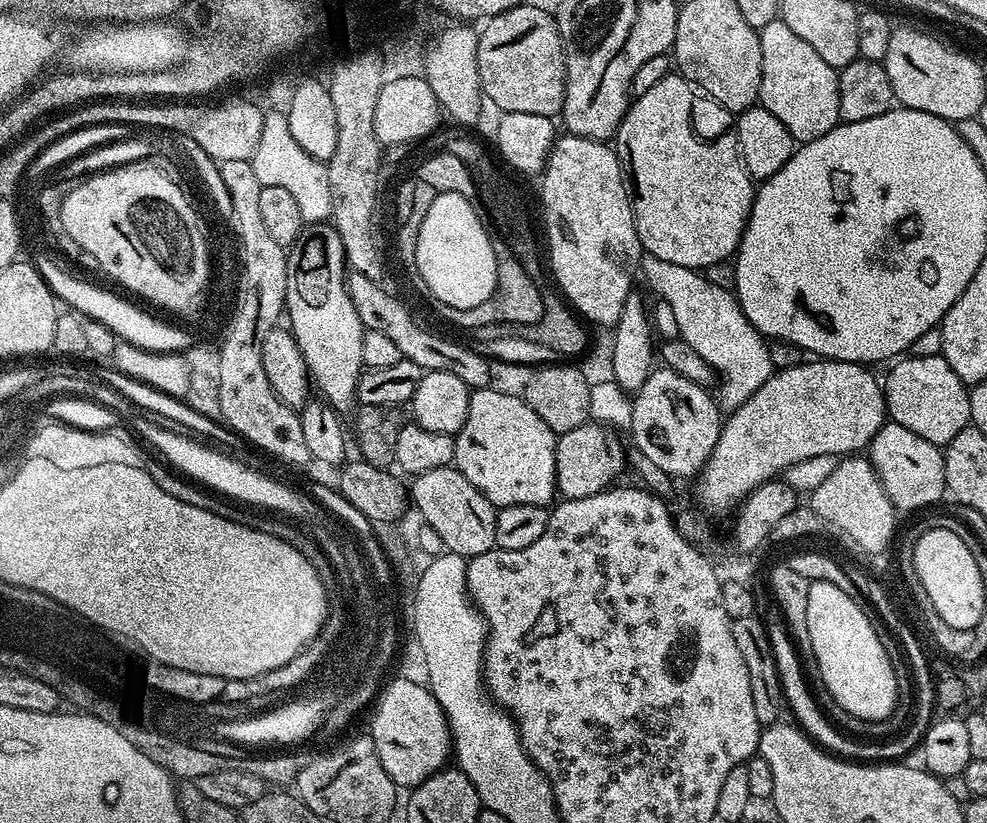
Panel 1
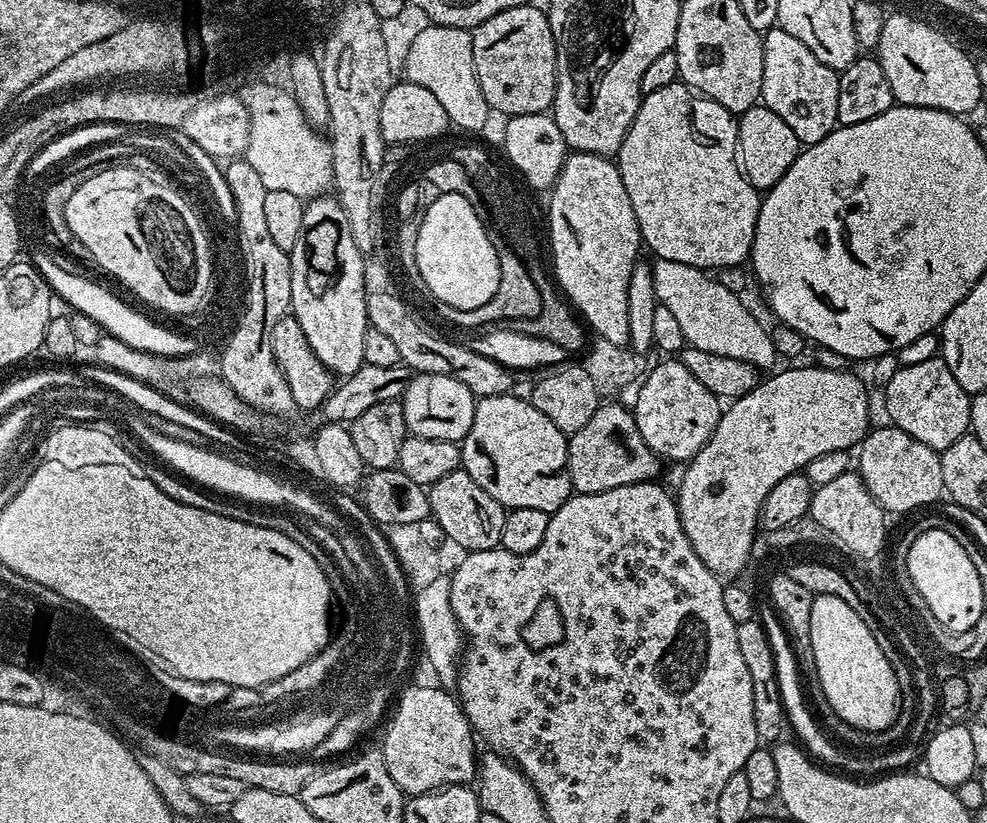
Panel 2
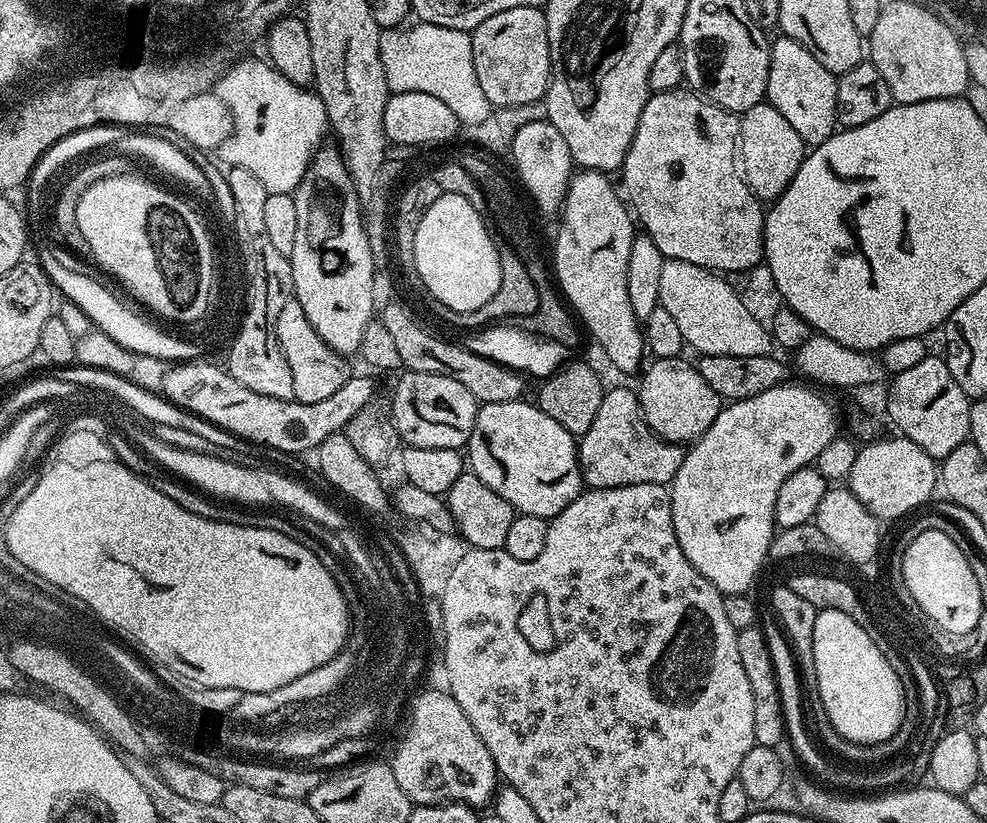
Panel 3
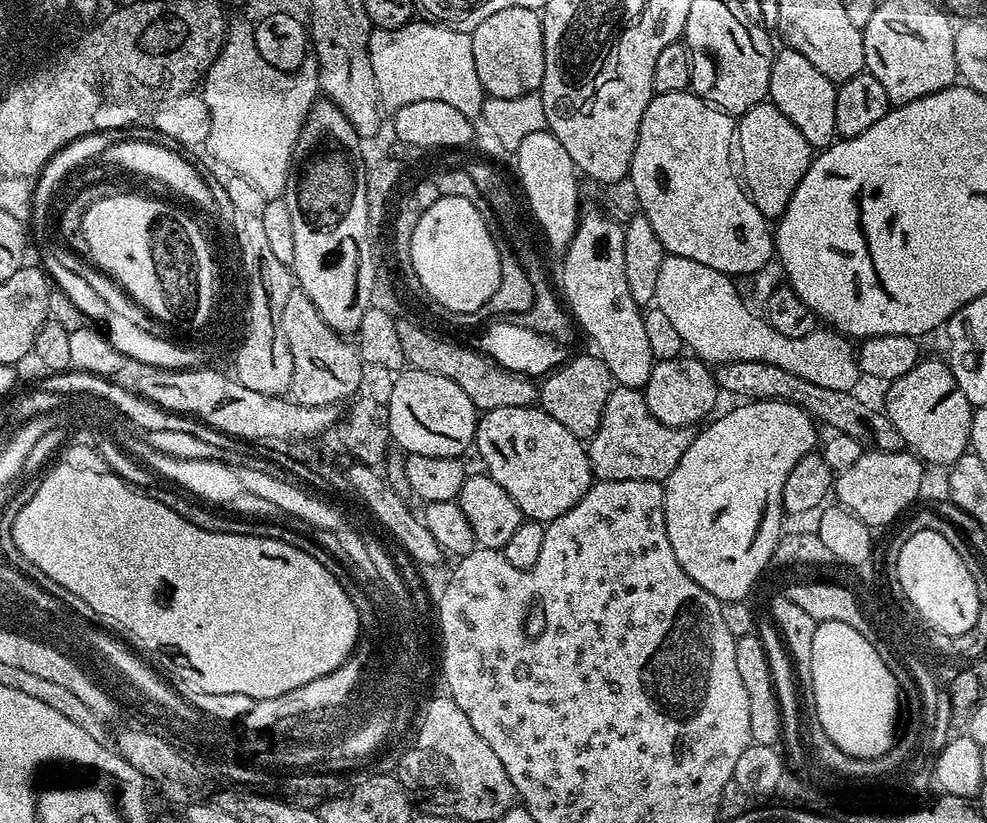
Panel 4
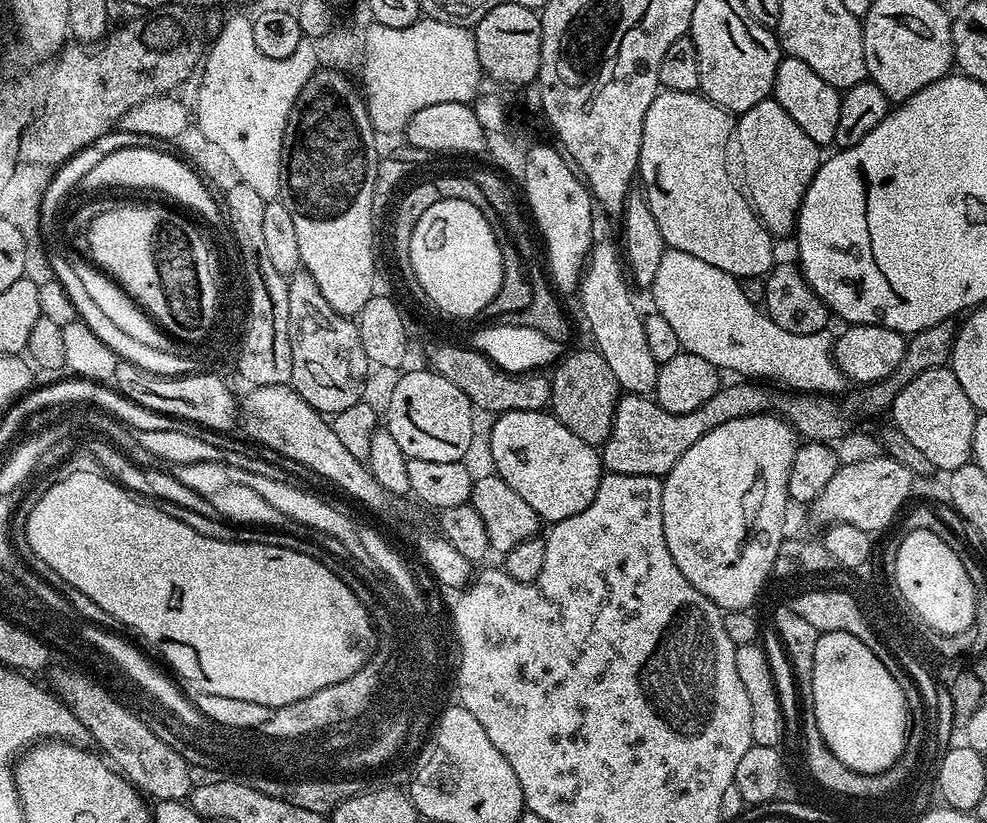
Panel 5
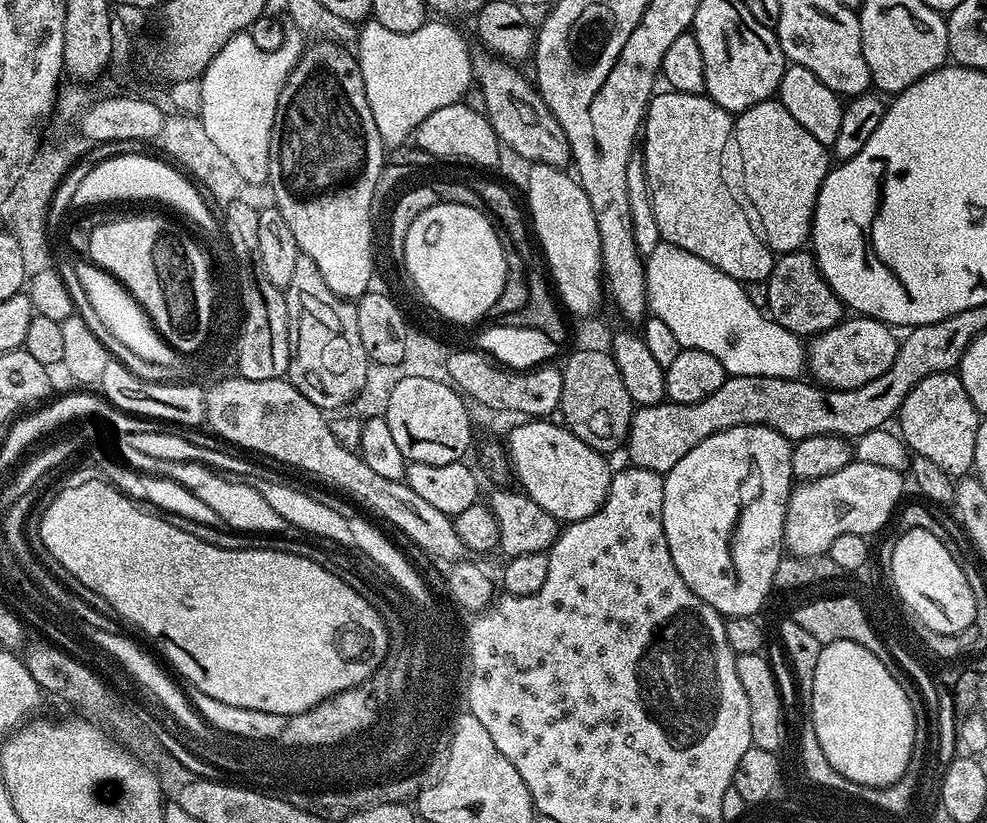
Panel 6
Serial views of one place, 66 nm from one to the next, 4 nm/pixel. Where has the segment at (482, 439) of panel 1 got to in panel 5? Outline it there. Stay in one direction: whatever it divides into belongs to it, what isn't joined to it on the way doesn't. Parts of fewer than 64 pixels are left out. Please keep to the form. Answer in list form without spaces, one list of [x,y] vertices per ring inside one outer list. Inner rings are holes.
[[[518,410],[495,417],[488,436],[495,475],[501,476],[539,514],[541,521],[565,520],[590,506],[598,494],[602,475],[602,456],[593,445],[582,442],[578,434],[566,430],[551,411]]]

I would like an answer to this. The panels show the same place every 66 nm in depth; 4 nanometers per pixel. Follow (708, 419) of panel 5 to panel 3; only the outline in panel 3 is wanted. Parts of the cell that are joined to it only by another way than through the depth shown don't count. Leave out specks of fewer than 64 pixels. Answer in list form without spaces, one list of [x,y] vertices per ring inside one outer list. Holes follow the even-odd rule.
[[[622,386],[605,391],[589,430],[579,437],[577,451],[580,454],[580,474],[589,489],[639,484],[671,485],[685,454],[681,445],[663,440],[650,431],[641,414],[637,391]]]

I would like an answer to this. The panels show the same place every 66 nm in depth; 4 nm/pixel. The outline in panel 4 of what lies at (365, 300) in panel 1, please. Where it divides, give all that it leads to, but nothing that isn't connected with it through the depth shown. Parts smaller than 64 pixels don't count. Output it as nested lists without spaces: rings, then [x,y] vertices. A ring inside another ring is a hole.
[[[397,319],[396,326],[405,361],[411,367],[430,370],[430,374],[442,374],[442,378],[450,378],[450,382],[462,386],[462,390],[466,390],[466,398],[470,398],[470,402],[474,402],[474,406],[481,413],[503,408],[530,408],[537,403],[538,384],[533,377],[503,368],[499,362],[491,360],[475,347],[467,348],[464,344],[431,336],[404,319]]]

